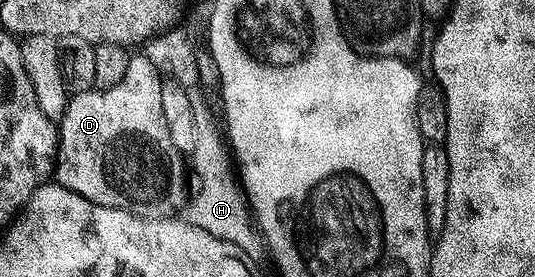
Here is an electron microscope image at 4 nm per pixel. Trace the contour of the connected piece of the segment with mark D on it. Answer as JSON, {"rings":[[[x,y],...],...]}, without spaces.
{"rings":[[[145,55],[131,56],[128,63],[128,71],[116,87],[107,89],[90,89],[87,93],[75,93],[66,102],[66,110],[60,122],[60,148],[56,162],[56,181],[66,189],[76,191],[84,199],[88,199],[97,205],[112,207],[113,209],[129,209],[130,212],[138,214],[139,217],[174,217],[175,214],[186,205],[186,169],[182,166],[183,150],[176,147],[172,135],[168,133],[168,123],[164,121],[164,110],[160,107],[160,87],[164,84],[163,74],[159,73],[157,67],[150,62]]]}

